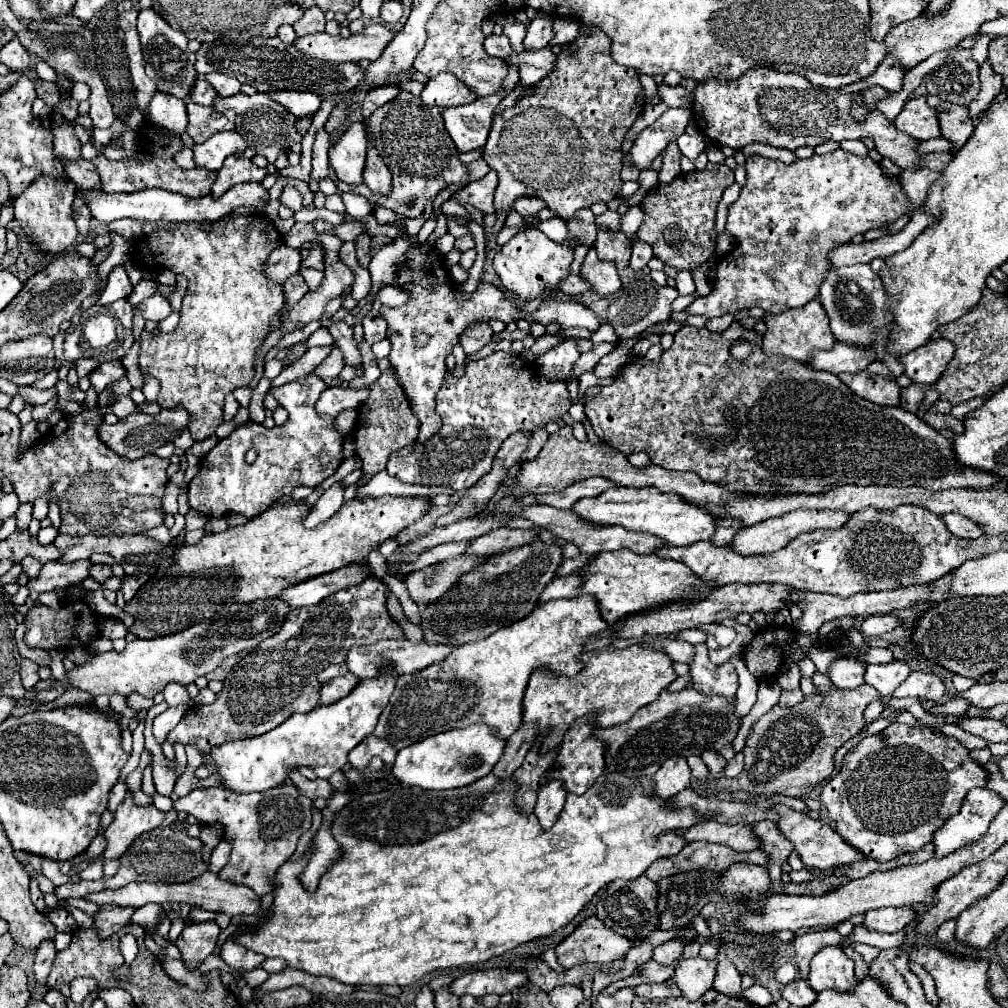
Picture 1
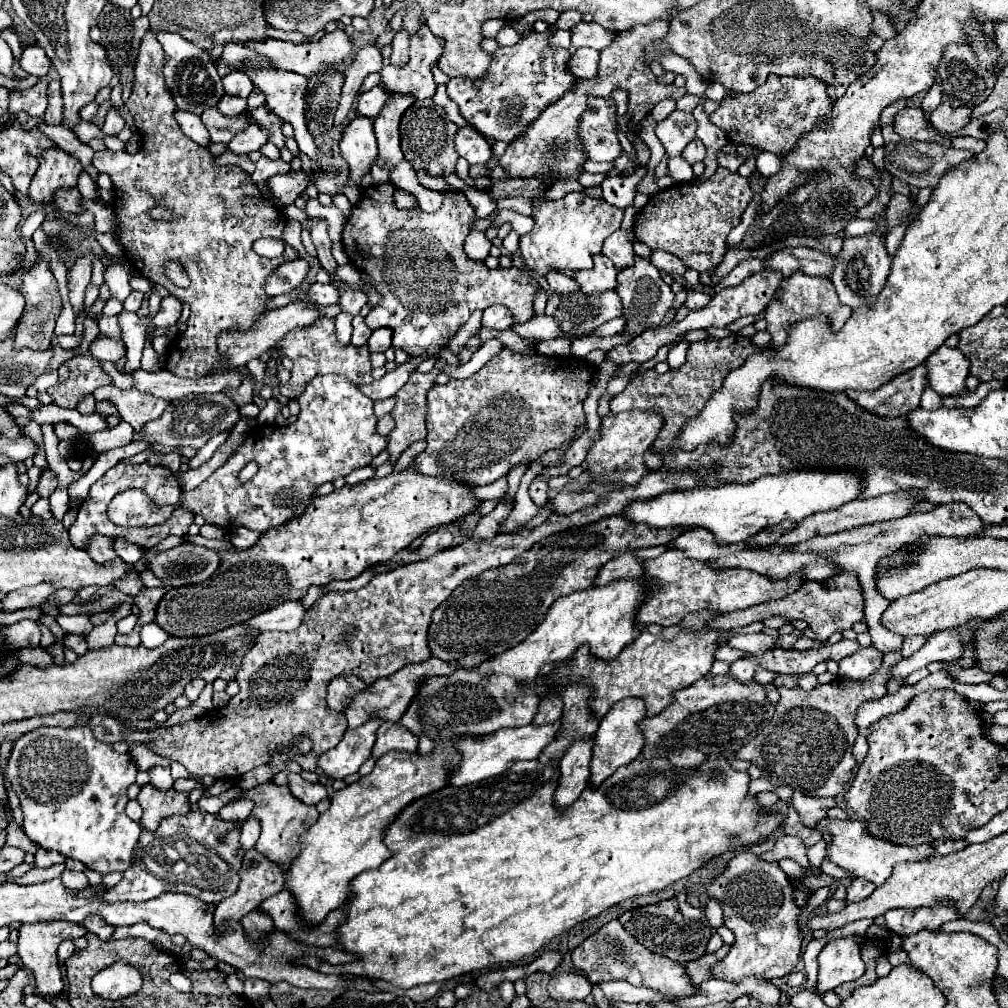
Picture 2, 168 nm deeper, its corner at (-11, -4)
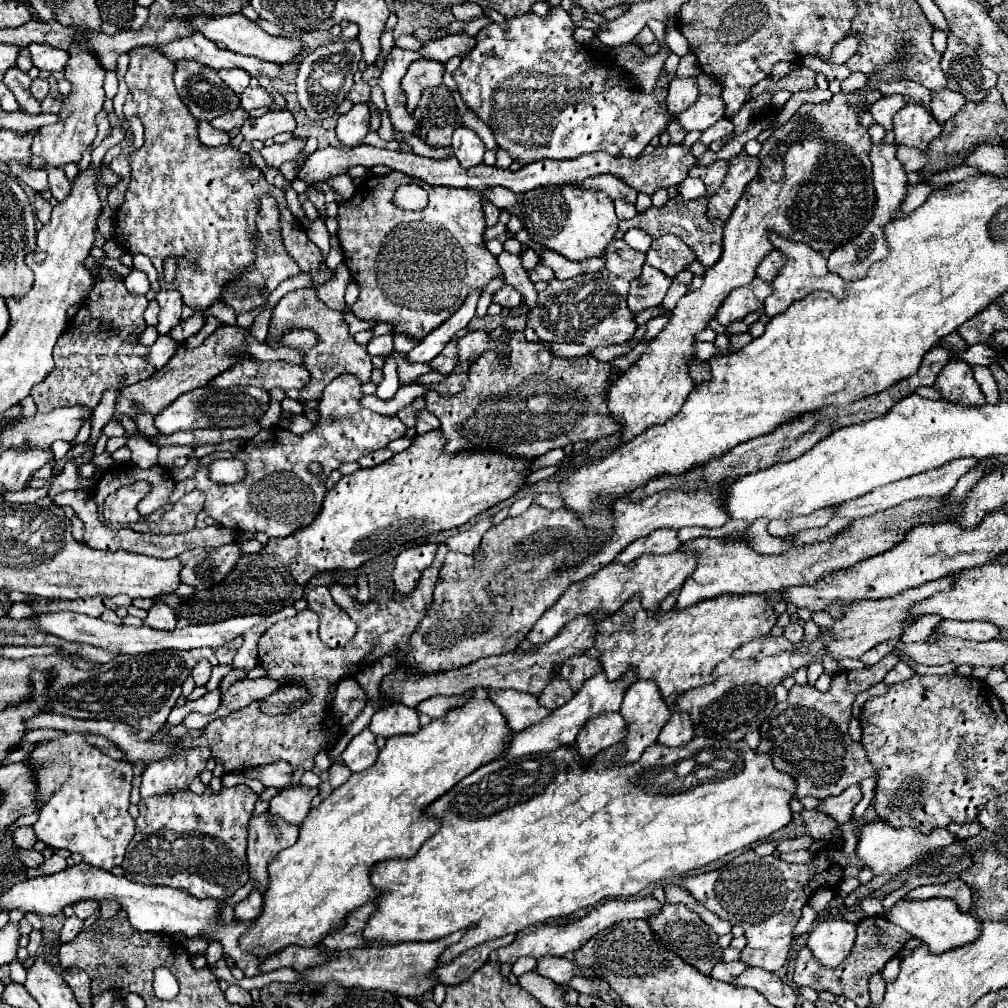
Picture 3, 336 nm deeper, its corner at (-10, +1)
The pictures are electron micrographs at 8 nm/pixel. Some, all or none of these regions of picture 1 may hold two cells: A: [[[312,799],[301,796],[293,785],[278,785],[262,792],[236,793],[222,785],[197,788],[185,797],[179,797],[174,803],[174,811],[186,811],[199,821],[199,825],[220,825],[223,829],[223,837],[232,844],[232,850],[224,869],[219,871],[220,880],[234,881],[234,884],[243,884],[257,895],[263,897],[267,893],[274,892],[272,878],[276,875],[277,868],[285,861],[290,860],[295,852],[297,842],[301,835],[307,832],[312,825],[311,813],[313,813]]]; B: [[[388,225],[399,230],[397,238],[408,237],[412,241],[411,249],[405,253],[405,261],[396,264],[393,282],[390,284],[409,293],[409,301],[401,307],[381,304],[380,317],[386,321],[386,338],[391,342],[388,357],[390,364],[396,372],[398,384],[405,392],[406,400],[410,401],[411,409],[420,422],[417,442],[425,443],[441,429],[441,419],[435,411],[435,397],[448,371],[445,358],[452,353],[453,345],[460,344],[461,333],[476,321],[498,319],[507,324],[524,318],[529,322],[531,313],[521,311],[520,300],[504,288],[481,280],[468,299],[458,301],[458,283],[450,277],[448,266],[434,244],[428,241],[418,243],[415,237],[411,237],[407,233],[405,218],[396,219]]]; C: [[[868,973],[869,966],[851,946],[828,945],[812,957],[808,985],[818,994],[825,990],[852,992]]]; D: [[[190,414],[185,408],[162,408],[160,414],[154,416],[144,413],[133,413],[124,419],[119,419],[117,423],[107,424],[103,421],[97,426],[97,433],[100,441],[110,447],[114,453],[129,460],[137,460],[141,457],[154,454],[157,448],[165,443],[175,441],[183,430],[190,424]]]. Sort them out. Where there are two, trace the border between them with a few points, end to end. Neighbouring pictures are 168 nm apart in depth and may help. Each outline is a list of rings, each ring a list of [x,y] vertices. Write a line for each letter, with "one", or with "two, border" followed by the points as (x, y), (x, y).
A: one
B: one
C: two, border (844, 948), (843, 952), (854, 964), (853, 974), (857, 981)
D: one

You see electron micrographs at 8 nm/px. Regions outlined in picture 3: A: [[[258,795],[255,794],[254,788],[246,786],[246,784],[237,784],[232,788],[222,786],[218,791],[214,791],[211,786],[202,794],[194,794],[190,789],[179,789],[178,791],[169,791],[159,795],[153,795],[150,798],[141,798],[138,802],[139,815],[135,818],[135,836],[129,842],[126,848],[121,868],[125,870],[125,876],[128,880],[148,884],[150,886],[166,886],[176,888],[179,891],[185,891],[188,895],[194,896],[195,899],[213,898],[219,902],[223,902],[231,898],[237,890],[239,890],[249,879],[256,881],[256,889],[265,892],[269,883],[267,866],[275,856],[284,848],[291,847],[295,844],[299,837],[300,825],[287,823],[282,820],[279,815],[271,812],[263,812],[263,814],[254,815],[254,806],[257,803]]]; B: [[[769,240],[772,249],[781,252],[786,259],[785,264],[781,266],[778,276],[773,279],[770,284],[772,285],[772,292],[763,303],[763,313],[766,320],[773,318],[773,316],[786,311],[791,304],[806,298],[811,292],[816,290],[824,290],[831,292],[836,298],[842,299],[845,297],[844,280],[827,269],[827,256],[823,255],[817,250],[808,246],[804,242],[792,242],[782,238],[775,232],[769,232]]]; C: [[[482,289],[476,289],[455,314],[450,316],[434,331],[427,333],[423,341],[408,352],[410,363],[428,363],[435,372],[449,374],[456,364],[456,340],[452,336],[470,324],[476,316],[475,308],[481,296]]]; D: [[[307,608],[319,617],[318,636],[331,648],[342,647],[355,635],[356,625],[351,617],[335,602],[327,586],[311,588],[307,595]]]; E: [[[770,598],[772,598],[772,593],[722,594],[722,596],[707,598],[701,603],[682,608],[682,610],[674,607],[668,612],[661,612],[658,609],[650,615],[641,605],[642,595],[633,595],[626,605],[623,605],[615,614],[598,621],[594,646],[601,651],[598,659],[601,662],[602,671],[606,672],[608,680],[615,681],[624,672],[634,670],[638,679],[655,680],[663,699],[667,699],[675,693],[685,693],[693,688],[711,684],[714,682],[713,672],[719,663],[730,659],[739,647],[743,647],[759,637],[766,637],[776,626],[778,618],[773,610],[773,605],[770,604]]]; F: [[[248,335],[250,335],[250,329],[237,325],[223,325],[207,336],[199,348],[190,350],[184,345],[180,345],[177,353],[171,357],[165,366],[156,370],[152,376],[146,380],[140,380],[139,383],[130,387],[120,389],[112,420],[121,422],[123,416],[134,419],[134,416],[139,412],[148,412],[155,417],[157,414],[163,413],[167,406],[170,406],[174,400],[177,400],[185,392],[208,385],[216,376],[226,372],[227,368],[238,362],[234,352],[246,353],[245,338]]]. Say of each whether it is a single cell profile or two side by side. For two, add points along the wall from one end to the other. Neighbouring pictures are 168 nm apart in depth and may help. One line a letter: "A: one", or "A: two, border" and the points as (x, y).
A: two, border (254, 815), (247, 823), (247, 843), (245, 848), (250, 878)
B: one
C: two, border (452, 340), (440, 351), (428, 363)
D: one
E: one
F: one

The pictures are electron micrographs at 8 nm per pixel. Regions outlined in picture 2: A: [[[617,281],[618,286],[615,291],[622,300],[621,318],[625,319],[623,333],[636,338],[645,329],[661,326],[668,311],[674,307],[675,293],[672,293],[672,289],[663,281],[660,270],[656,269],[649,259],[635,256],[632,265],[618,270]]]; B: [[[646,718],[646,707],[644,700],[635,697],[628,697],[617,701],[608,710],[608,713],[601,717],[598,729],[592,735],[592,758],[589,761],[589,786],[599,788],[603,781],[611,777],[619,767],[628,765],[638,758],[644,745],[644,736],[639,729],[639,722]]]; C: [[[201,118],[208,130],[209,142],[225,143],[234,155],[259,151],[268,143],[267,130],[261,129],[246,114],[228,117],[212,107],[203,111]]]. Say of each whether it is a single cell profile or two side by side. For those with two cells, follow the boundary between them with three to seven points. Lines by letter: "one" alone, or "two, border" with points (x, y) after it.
A: one
B: one
C: two, border (252, 121), (246, 128), (237, 132), (225, 143)

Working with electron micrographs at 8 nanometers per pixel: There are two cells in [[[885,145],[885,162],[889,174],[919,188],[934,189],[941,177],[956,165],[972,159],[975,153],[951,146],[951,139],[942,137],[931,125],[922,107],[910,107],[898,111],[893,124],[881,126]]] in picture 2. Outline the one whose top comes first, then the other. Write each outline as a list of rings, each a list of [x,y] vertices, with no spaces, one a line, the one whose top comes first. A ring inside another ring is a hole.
[[[910,107],[898,111],[893,126],[898,135],[907,139],[924,142],[937,142],[944,146],[951,146],[951,139],[942,137],[938,130],[931,125],[928,115],[922,107]]]
[[[893,124],[881,126],[882,138],[885,145],[885,162],[888,165],[889,174],[898,177],[901,181],[919,188],[934,189],[941,177],[956,165],[967,159],[972,159],[975,153],[960,150],[954,146],[944,146],[937,142],[924,142],[914,139],[907,139],[898,135]]]

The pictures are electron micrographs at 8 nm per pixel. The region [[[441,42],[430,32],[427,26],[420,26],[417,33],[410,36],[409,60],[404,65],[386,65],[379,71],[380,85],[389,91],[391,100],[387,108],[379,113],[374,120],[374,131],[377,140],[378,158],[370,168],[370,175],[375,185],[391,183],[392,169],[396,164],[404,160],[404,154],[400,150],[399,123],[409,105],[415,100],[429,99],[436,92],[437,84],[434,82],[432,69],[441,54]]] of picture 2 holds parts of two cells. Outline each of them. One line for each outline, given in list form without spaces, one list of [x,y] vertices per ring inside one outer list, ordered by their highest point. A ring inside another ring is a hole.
[[[420,26],[417,33],[410,36],[409,60],[404,65],[386,65],[379,71],[380,85],[389,93],[415,97],[415,100],[429,99],[436,92],[432,69],[441,54],[441,42],[430,32],[427,26]]]
[[[391,93],[387,108],[374,120],[374,131],[377,140],[378,158],[370,168],[370,175],[375,185],[391,183],[392,169],[404,160],[400,150],[399,123],[415,97]]]

